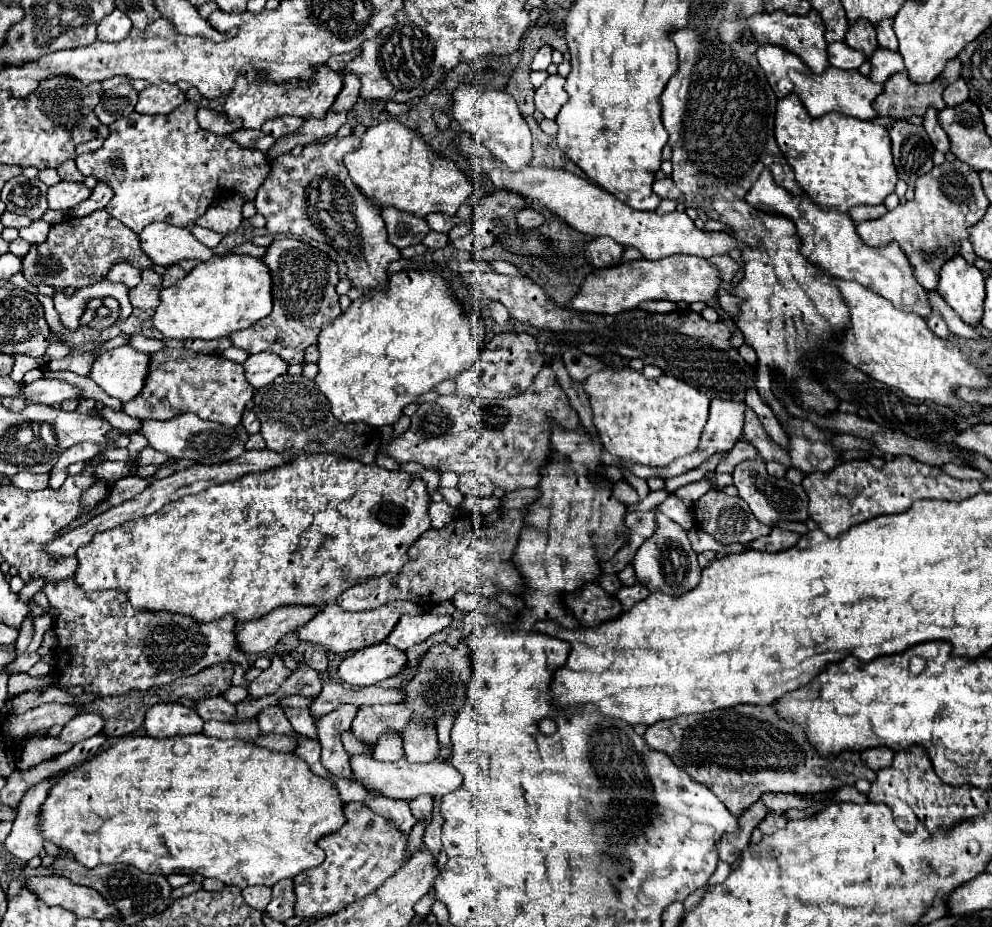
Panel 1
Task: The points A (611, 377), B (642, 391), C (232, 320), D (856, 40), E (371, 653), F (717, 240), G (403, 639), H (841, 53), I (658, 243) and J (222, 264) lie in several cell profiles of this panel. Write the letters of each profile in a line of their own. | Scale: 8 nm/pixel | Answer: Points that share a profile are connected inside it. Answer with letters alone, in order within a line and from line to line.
A B
C J
D
E
F I
G
H

